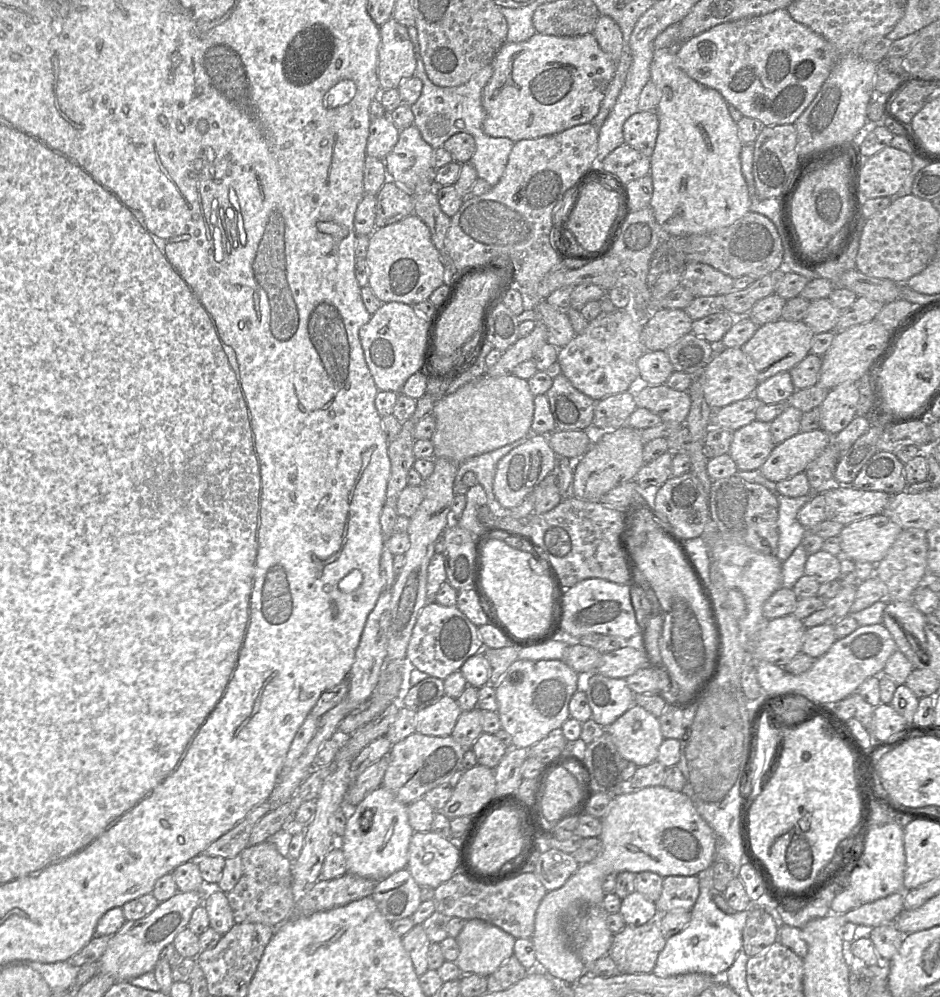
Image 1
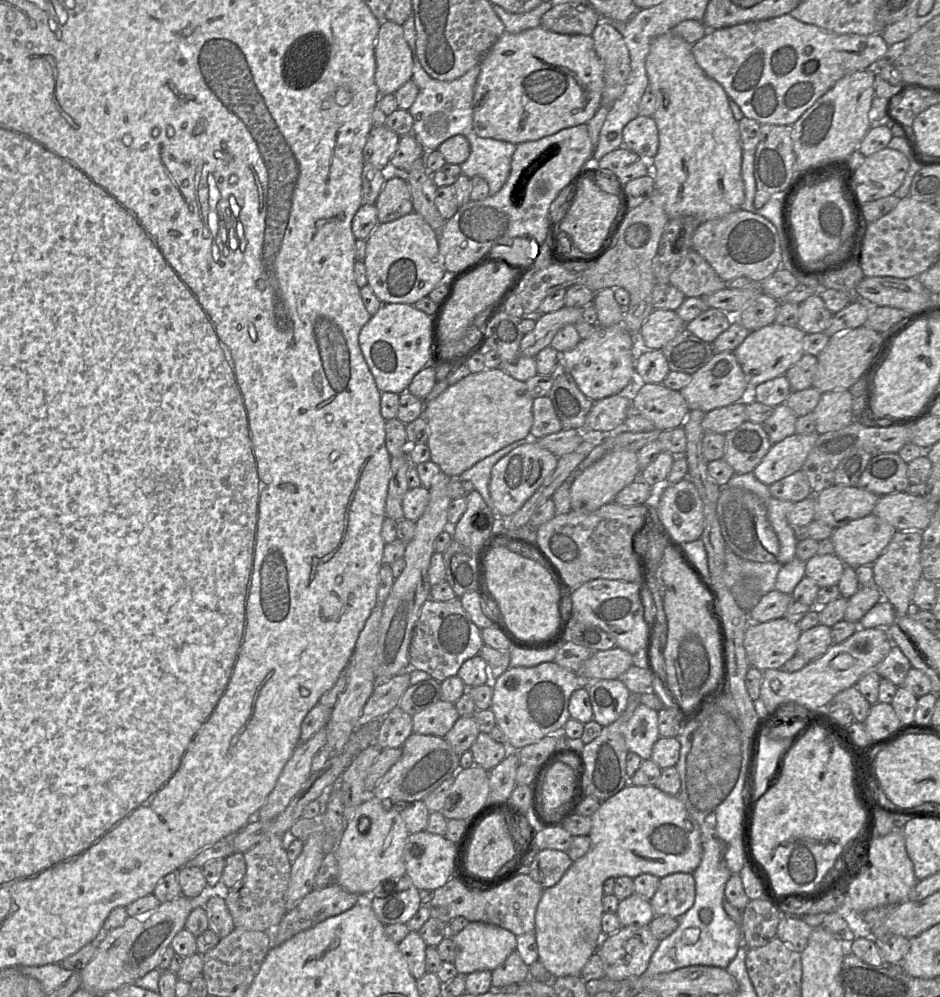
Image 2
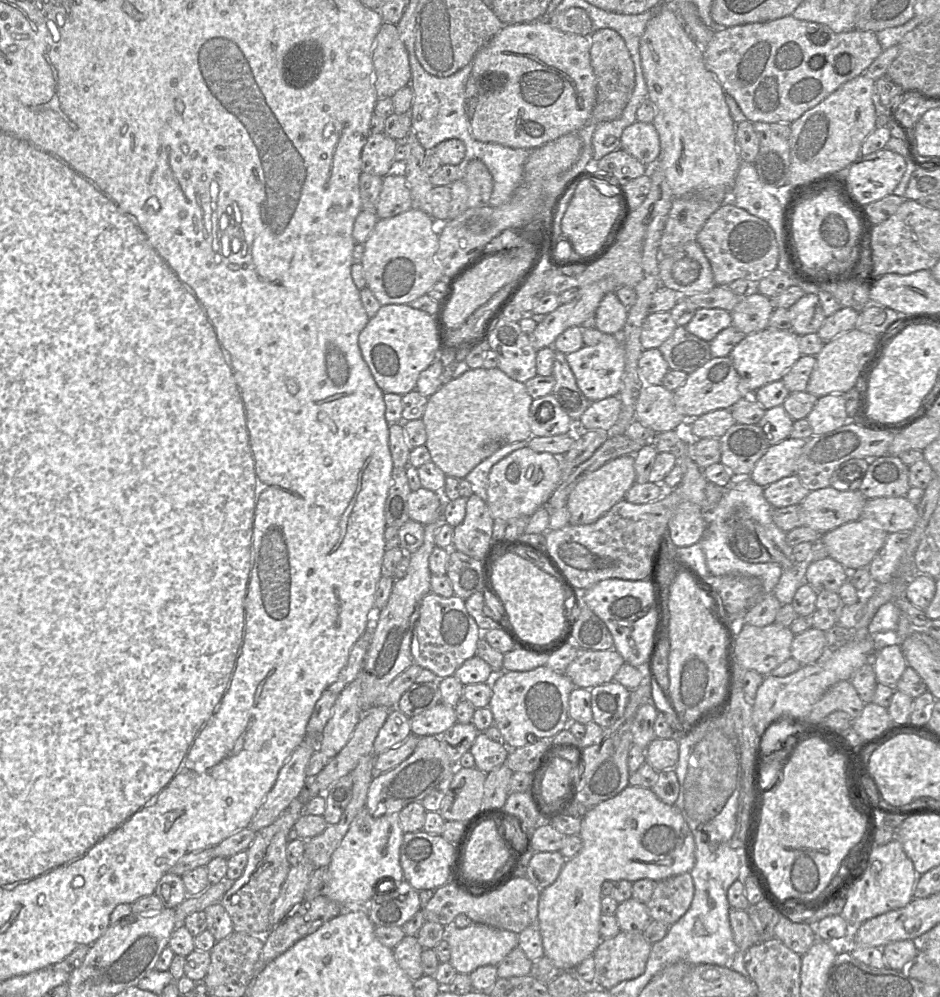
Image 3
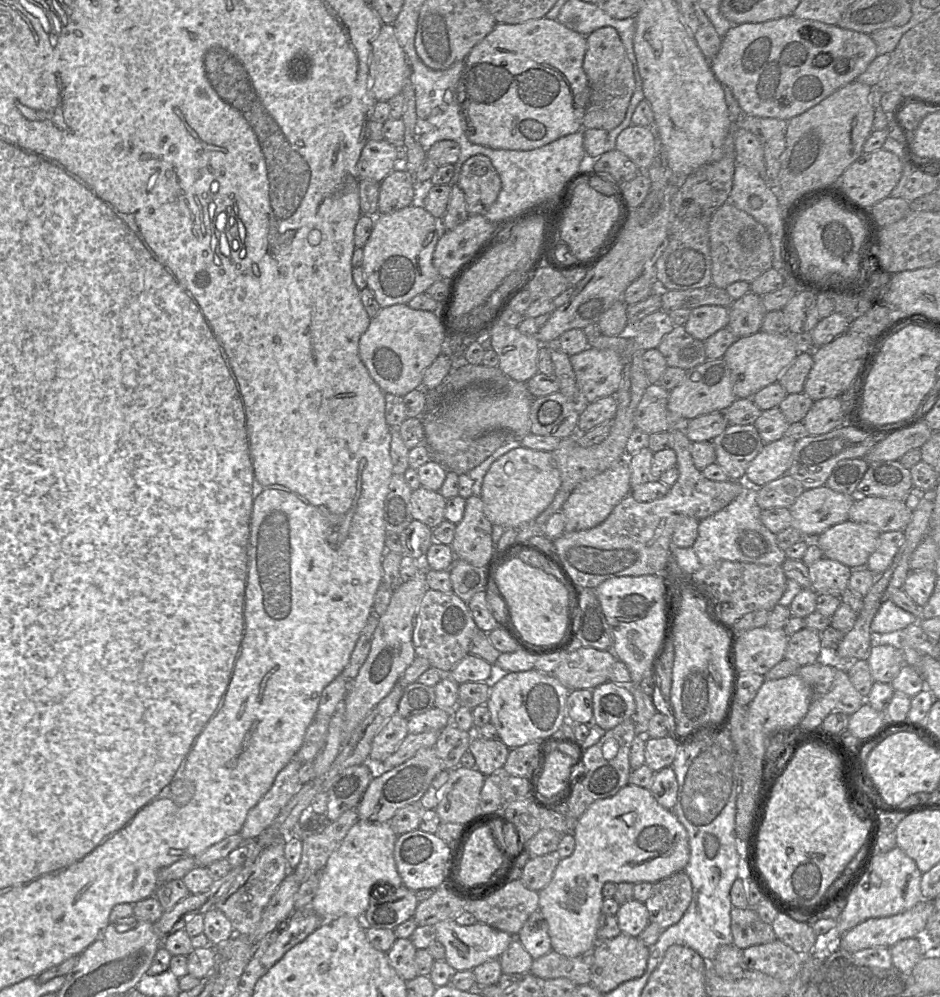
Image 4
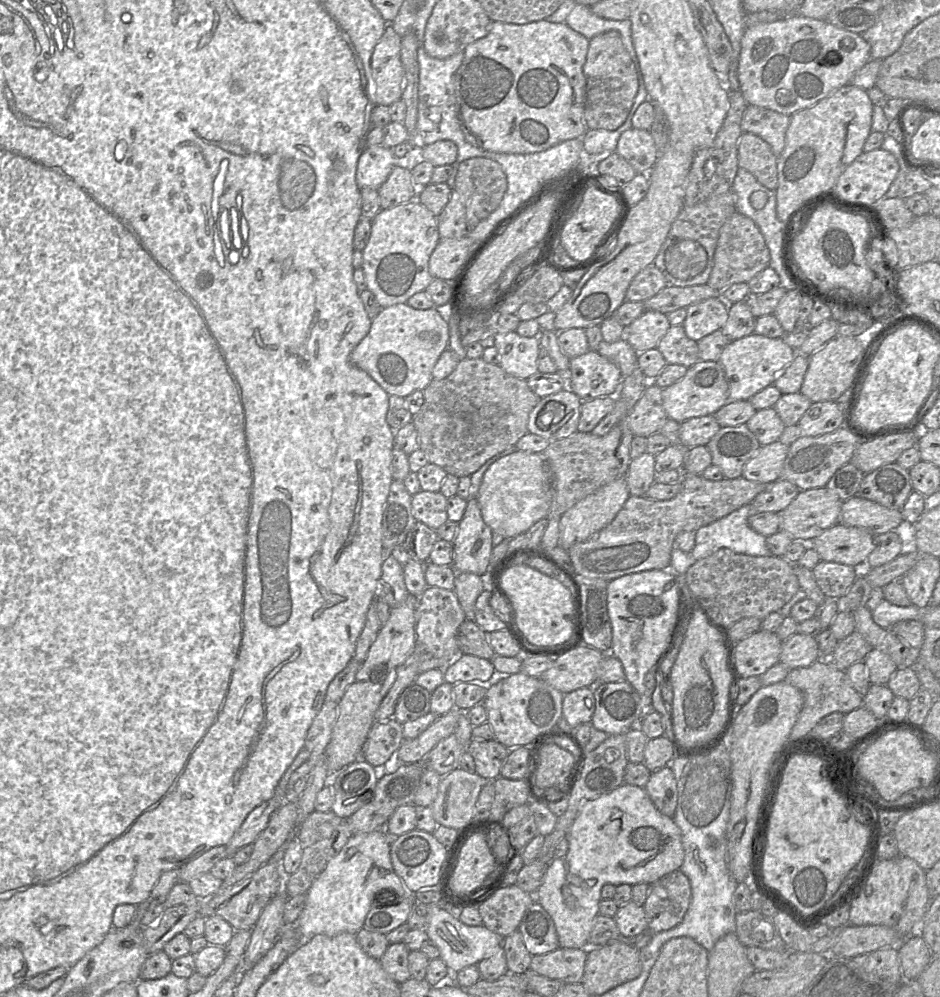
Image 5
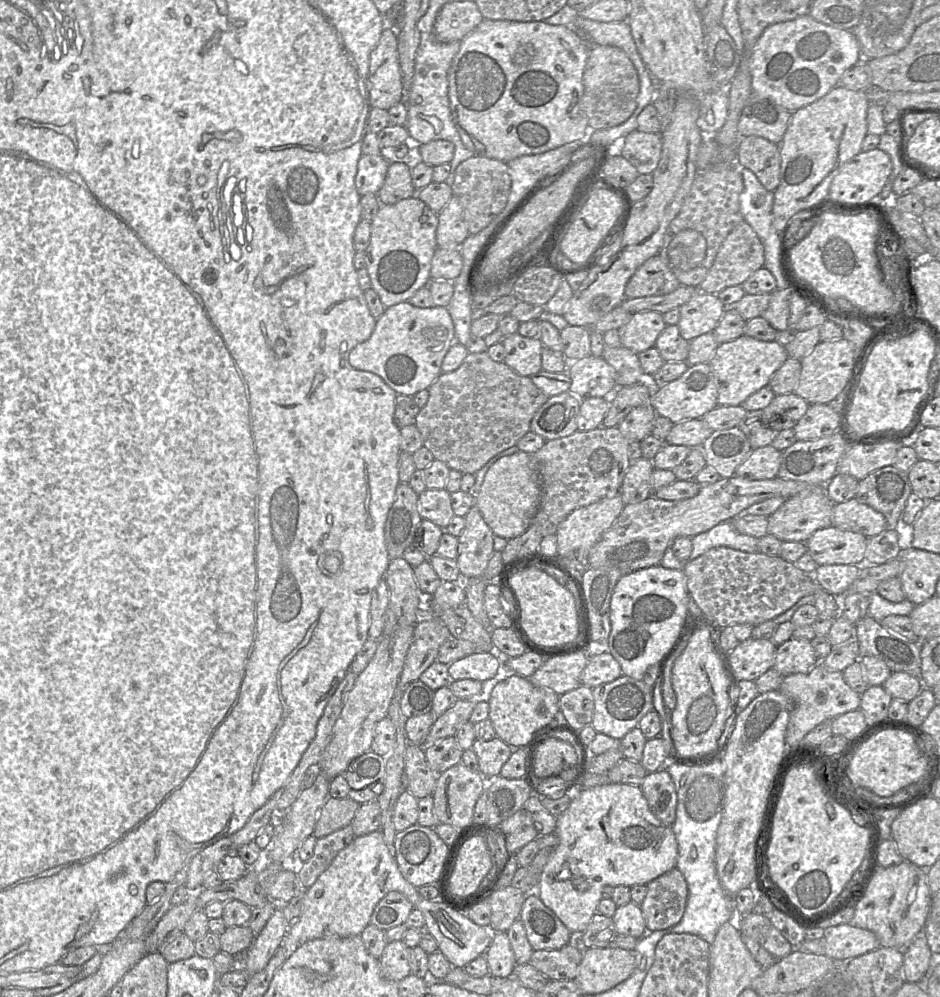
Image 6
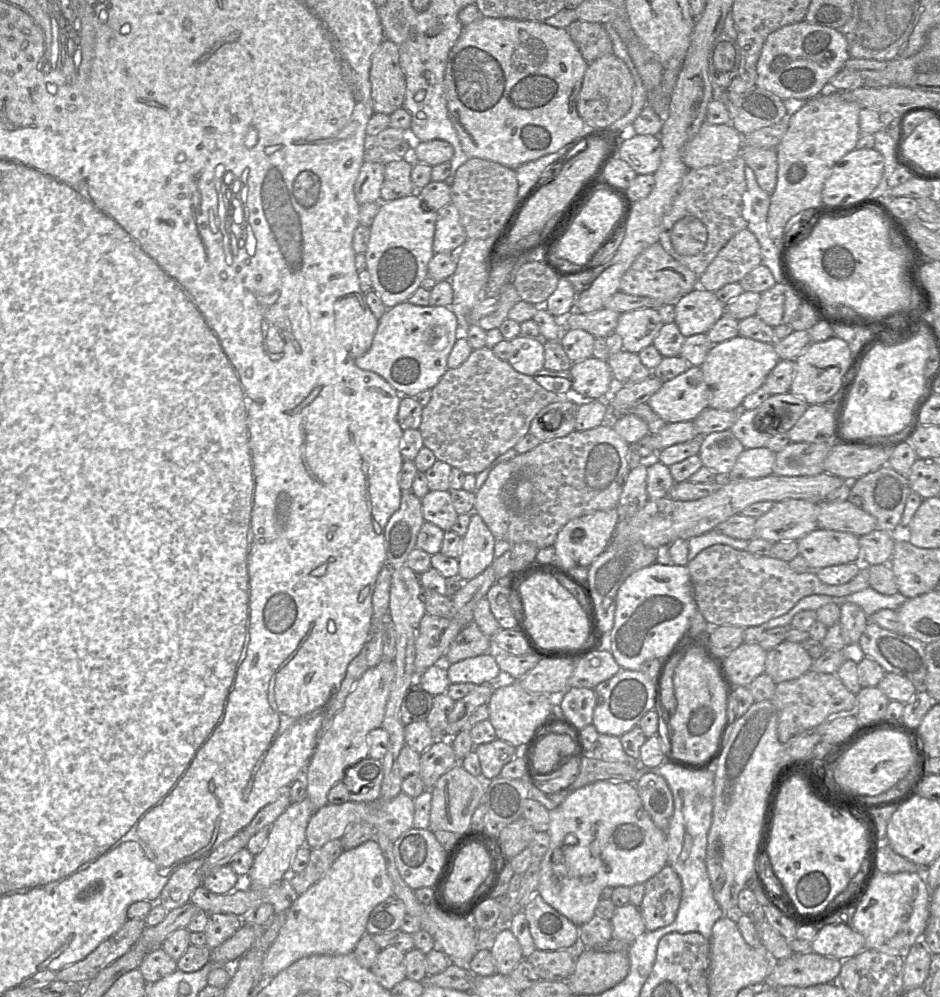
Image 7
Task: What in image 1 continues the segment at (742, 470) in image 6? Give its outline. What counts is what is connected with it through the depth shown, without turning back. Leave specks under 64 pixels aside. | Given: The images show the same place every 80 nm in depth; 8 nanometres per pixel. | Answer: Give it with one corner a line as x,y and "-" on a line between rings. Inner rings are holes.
822,429
799,432
776,444
759,468
767,479
777,483
805,472
807,466
830,443
834,436

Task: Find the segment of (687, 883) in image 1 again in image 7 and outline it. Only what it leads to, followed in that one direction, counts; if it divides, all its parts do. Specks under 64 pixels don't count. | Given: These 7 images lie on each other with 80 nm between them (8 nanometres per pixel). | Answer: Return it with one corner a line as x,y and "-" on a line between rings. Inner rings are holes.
666,865
659,873
644,883
645,893
639,911
646,931
654,931
668,926
676,917
682,894
681,881
670,865

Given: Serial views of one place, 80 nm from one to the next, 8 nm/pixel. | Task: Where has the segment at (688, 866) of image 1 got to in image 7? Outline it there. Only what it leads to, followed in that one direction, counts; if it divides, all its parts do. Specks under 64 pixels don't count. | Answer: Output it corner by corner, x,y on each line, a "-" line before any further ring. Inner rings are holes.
596,781
583,786
570,792
558,807
550,810
549,818
550,824
547,833
550,836
550,843
547,852
540,862
540,877
537,893
548,905
550,905
578,927
588,923
593,918
595,915
595,908
598,901
600,900
601,891
604,888
611,887
614,889
618,886
632,887
636,884
644,884
668,864
668,844
666,839
666,831
662,831
653,823
649,814
643,807
643,803
634,783
625,781

